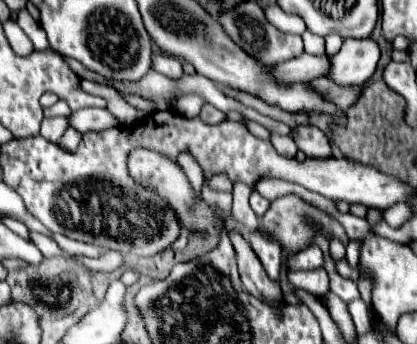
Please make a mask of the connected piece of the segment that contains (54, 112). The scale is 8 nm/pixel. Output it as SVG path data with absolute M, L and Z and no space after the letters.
M58 100L54 106L50 106L50 108L46 108L44 110L44 116L46 118L54 118L54 116L68 116L70 114L70 108L68 108L68 104L64 102L64 100Z

